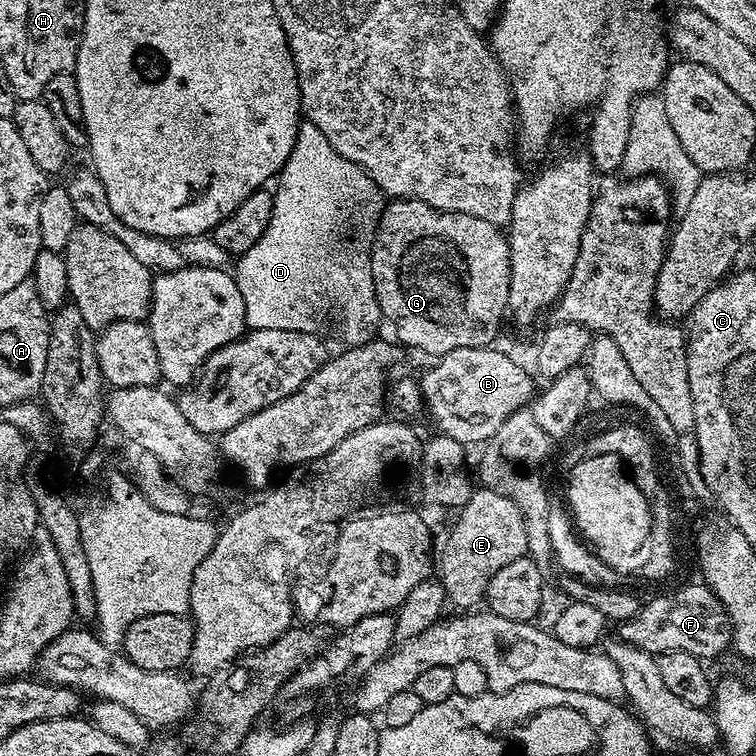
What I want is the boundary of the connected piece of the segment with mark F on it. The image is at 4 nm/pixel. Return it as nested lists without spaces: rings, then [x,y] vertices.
[[[703,582],[688,584],[677,592],[656,596],[645,603],[640,612],[619,625],[619,639],[626,644],[638,646],[650,655],[659,658],[667,652],[681,652],[708,662],[711,656],[720,656],[729,651],[732,643],[732,623],[720,599]]]

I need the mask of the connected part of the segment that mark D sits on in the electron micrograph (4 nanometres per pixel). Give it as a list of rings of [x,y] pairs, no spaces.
[[[301,119],[298,125],[294,150],[290,150],[290,158],[286,158],[282,168],[285,173],[316,172],[320,180],[326,179],[328,172],[333,172],[336,176],[330,177],[328,184],[304,184],[300,192],[292,188],[289,192],[277,191],[273,195],[272,213],[266,230],[260,235],[258,242],[254,242],[254,246],[250,246],[250,250],[246,250],[246,254],[235,261],[236,268],[234,264],[236,285],[244,303],[245,325],[249,329],[319,333],[324,319],[332,311],[336,311],[337,318],[344,323],[343,343],[348,346],[368,344],[377,339],[379,332],[376,331],[382,325],[382,317],[375,295],[364,296],[366,281],[372,275],[372,254],[369,245],[365,243],[366,236],[363,236],[363,232],[367,233],[380,219],[386,197],[371,178],[361,174],[358,165],[342,158],[342,154],[338,154],[338,150],[334,150],[334,146],[326,142],[326,134],[322,134],[318,126],[306,119]]]

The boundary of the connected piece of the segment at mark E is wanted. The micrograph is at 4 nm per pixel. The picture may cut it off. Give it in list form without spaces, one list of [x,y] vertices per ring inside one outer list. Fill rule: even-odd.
[[[483,486],[473,491],[457,516],[460,517],[448,532],[448,541],[444,544],[440,560],[438,556],[438,579],[448,595],[448,604],[456,607],[453,609],[476,610],[485,603],[490,578],[527,553],[526,522],[522,510],[518,510],[506,494],[498,494]]]

